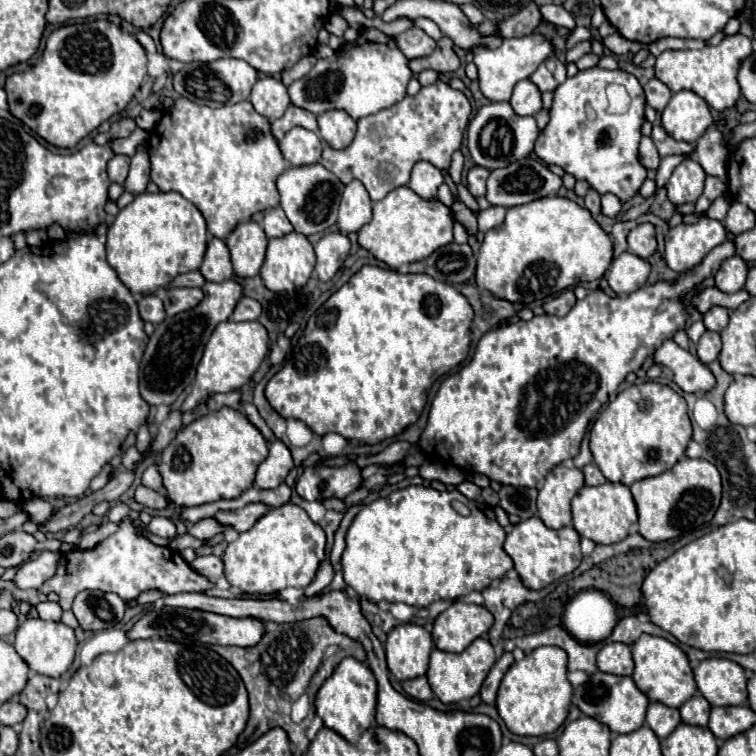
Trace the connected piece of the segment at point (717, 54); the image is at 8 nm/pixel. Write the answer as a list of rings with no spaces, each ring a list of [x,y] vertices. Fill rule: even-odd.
[[[728,35],[720,45],[704,47],[704,49],[688,49],[688,51],[664,51],[656,59],[656,79],[660,79],[672,93],[688,89],[698,93],[708,105],[716,111],[724,111],[732,107],[740,97],[740,87],[736,81],[740,63],[752,53],[752,41],[744,35]]]

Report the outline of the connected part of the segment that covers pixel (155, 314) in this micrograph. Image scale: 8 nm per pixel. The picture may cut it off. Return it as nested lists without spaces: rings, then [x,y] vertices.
[[[144,295],[142,297],[142,301],[138,303],[138,307],[140,307],[140,317],[144,319],[144,321],[150,321],[150,323],[160,323],[164,317],[166,317],[166,313],[164,313],[164,305],[162,305],[162,301],[156,297],[156,295]]]

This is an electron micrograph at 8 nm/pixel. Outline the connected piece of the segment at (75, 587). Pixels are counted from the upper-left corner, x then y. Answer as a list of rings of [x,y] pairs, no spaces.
[[[126,517],[120,521],[118,531],[110,535],[108,539],[100,541],[94,549],[84,549],[84,551],[74,549],[74,551],[68,551],[66,555],[60,555],[54,577],[46,581],[44,587],[40,587],[40,591],[44,595],[48,591],[54,591],[60,597],[58,601],[60,607],[68,611],[72,607],[74,597],[86,589],[100,589],[106,593],[116,593],[130,607],[134,607],[138,595],[150,589],[156,589],[164,595],[174,595],[174,593],[186,593],[186,591],[206,593],[212,587],[216,587],[216,583],[200,575],[198,571],[194,571],[180,555],[176,555],[168,547],[160,547],[148,541],[140,533],[138,525],[134,525],[132,519]]]

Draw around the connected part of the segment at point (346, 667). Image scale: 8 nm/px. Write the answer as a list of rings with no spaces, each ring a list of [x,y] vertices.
[[[344,657],[332,675],[322,683],[322,687],[316,693],[314,699],[316,715],[324,721],[324,725],[338,735],[342,735],[348,743],[356,743],[360,735],[374,723],[374,713],[376,713],[376,679],[372,671],[356,661],[354,657]]]

